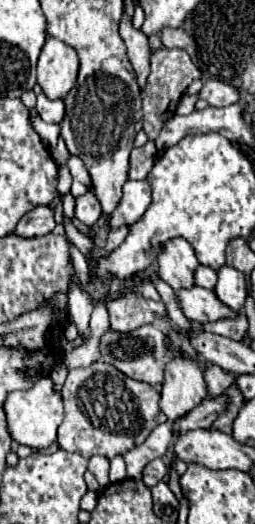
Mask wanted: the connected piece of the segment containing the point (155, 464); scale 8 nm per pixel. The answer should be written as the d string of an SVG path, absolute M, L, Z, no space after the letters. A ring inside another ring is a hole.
M156 458L156 460L152 460L152 462L148 462L146 464L146 468L144 468L144 484L148 486L148 488L152 488L152 486L156 486L164 476L166 476L166 472L168 472L168 468L166 468L166 464L164 464L164 460L162 458Z

